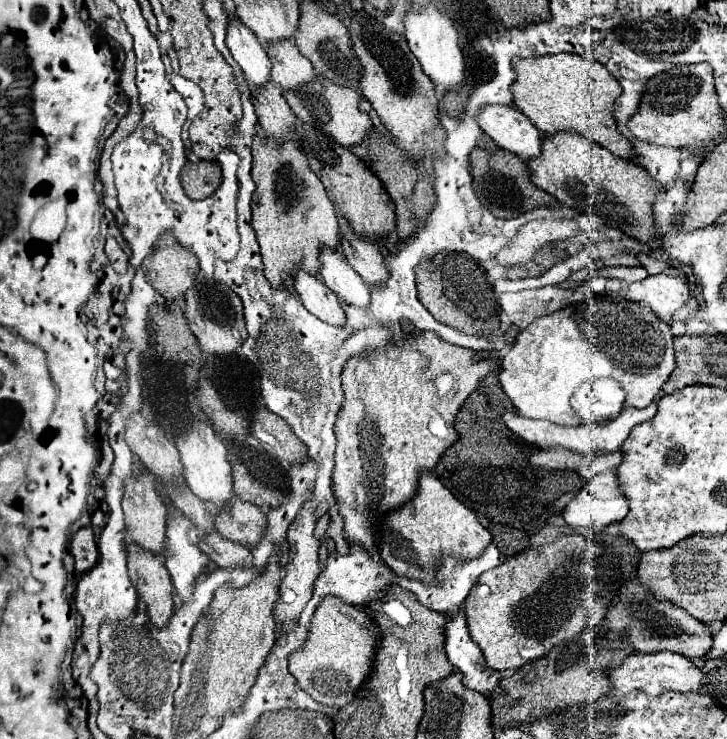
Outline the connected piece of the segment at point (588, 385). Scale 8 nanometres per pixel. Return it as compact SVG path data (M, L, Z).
M605 294L533 320L501 360L499 382L521 416L579 426L575 410L589 410L589 398L611 398L611 378L625 388L625 406L649 406L669 378L669 358L675 370L671 326L637 302Z

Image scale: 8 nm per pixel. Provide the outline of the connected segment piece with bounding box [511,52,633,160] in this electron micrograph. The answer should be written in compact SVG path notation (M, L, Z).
M567 52L525 60L513 58L513 68L517 72L517 78L511 86L513 104L533 122L537 130L545 134L555 134L559 130L573 130L605 146L609 152L631 160L633 146L625 136L619 134L613 116L615 98L621 94L621 86L597 62L595 62L597 76L593 76L593 62L595 60L587 60L583 56Z

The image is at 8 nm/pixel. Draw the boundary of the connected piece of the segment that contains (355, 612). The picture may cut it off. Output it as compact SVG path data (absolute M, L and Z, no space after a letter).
M325 596L313 612L305 644L289 654L289 672L313 700L335 708L345 706L371 672L375 642L377 630L363 608L347 604L339 596Z

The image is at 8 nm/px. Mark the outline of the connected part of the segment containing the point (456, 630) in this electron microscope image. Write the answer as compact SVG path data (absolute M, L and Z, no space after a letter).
M463 610L449 614L449 622L445 624L445 652L447 660L461 670L467 688L485 696L501 690L497 672L485 666L479 646L469 636Z

